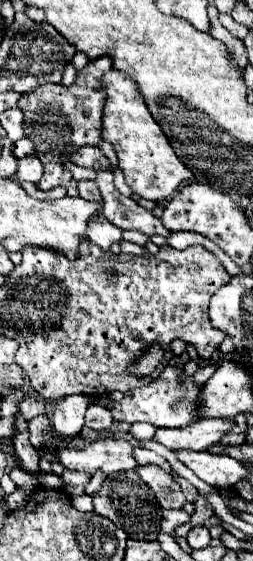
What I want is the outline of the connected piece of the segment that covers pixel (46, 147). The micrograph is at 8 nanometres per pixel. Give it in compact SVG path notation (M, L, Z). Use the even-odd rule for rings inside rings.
M100 56L90 60L76 76L72 86L62 84L44 84L32 92L22 94L18 100L18 108L24 112L24 136L34 142L36 156L44 164L44 182L46 186L76 186L76 180L70 172L62 168L70 154L80 146L100 146L102 142L102 106L104 106L104 90L100 88L100 78L104 72L112 68L110 56Z

